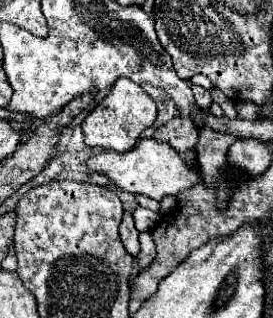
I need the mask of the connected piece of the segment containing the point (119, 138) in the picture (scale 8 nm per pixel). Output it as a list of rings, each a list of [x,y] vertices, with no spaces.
[[[117,78],[109,94],[83,120],[85,144],[101,146],[115,152],[127,152],[135,146],[141,132],[155,122],[155,114],[157,114],[157,106],[153,98],[139,84],[131,82],[129,78]]]

